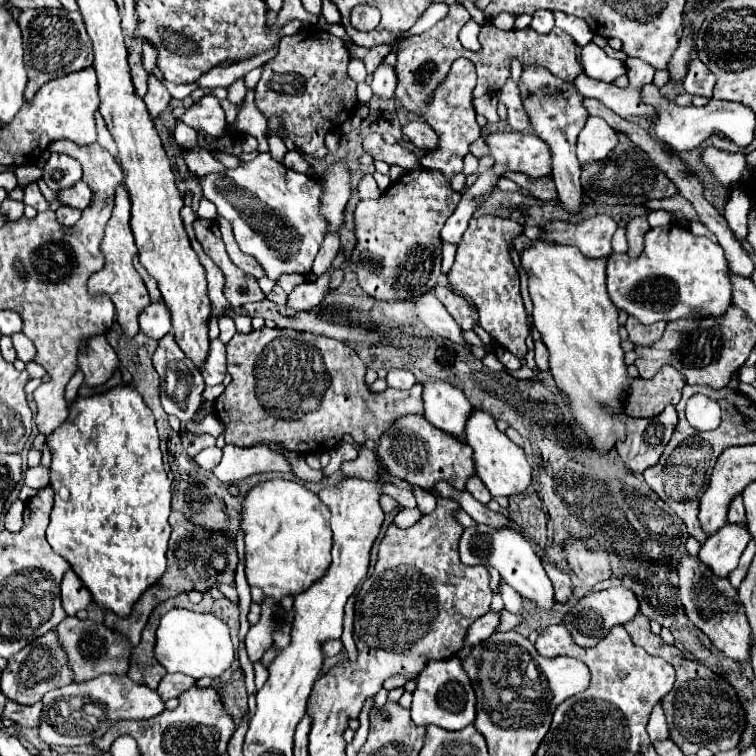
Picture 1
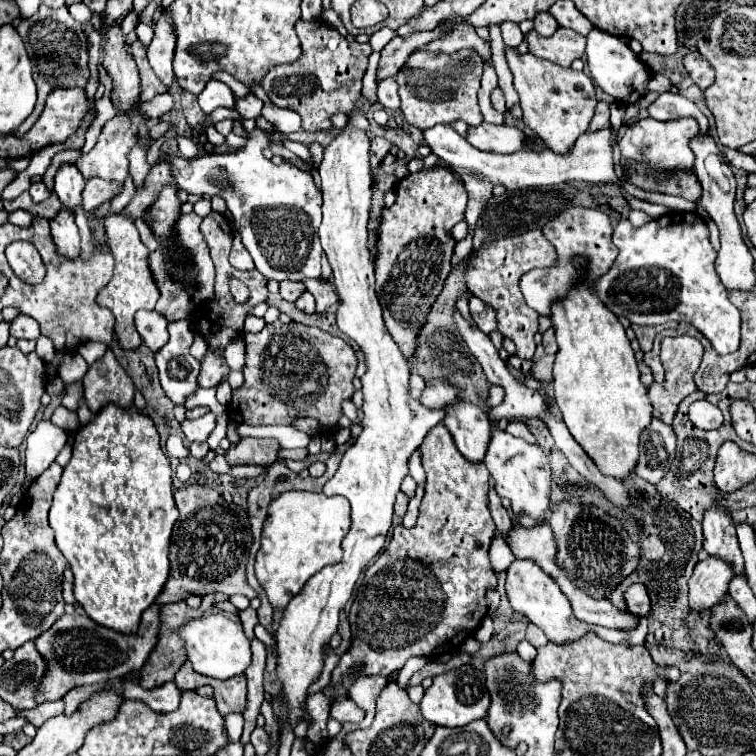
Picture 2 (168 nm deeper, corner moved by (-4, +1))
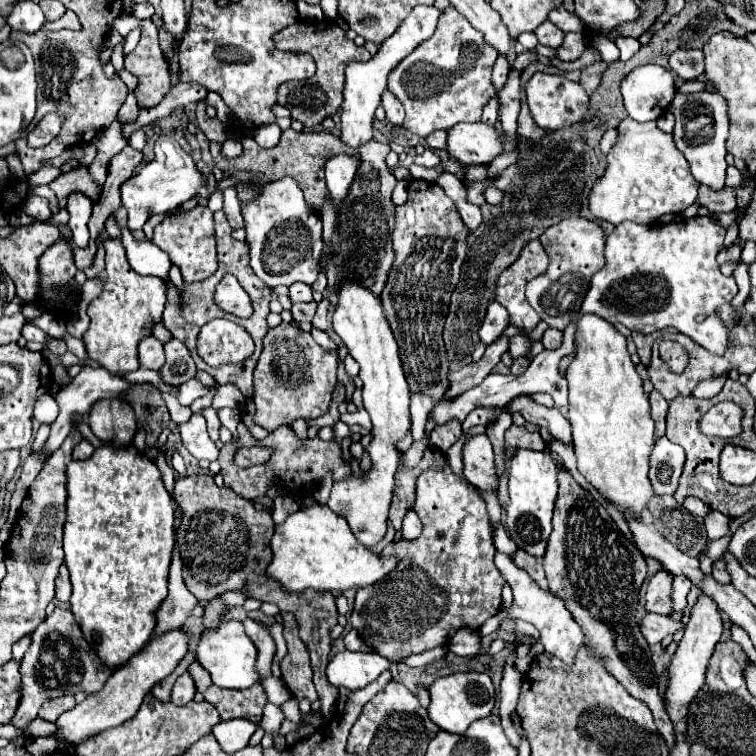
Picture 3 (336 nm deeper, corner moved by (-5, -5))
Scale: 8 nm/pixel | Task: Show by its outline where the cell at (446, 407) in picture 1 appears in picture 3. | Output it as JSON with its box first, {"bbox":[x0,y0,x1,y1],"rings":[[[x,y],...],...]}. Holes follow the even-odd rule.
{"bbox":[464,435,498,491],"rings":[[[474,435],[464,445],[464,475],[482,491],[498,491],[494,449],[486,435]]]}

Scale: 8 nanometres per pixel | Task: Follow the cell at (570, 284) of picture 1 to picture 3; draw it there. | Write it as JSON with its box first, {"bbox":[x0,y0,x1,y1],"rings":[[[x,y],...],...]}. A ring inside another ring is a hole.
{"bbox":[566,315,654,519],"rings":[[[582,315],[578,319],[576,359],[568,367],[566,379],[570,385],[568,419],[572,425],[572,443],[578,457],[578,471],[610,507],[622,515],[630,513],[632,519],[640,519],[642,509],[654,495],[648,479],[650,453],[654,447],[654,421],[650,417],[650,403],[642,389],[642,379],[626,351],[626,339],[612,325],[608,325],[608,321],[596,315]]]}

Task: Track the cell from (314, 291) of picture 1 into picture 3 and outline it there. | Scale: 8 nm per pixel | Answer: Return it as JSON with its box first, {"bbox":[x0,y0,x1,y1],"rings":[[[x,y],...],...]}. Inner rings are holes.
{"bbox":[292,301,316,323],"rings":[[[310,301],[310,303],[294,303],[292,305],[292,315],[300,323],[310,323],[314,313],[316,313],[316,303],[314,301]]]}

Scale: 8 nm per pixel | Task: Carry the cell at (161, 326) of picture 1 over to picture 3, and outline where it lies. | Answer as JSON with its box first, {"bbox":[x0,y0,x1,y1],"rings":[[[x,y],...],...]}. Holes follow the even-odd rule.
{"bbox":[138,335,164,371],"rings":[[[154,335],[144,337],[138,345],[138,361],[140,367],[160,371],[164,365],[164,345]]]}

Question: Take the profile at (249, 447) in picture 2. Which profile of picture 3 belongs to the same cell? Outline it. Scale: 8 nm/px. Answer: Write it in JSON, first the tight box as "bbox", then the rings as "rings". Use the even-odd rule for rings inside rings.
{"bbox":[220,421,352,499],"rings":[[[240,421],[238,423],[238,441],[230,441],[220,449],[220,473],[224,477],[224,485],[230,487],[236,495],[244,497],[244,499],[256,499],[258,495],[266,495],[270,485],[276,483],[294,483],[292,487],[296,487],[298,491],[304,493],[312,493],[328,473],[332,473],[332,479],[346,479],[348,475],[352,475],[352,467],[342,459],[342,449],[338,441],[322,441],[318,437],[314,439],[306,439],[300,441],[296,437],[296,433],[292,431],[290,425],[282,425],[276,431],[272,431],[266,439],[254,439],[252,433],[246,429],[246,425]],[[250,443],[266,443],[268,447],[274,447],[274,455],[268,463],[264,465],[256,465],[256,467],[248,467],[248,469],[240,469],[234,465],[232,461],[232,453],[236,451],[236,447],[242,445],[250,445]]]}

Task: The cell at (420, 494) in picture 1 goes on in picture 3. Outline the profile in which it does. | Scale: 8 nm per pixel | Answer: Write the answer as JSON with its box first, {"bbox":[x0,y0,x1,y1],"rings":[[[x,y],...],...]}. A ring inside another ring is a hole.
{"bbox":[410,395,434,441],"rings":[[[412,395],[410,415],[412,415],[414,441],[418,441],[424,435],[424,427],[426,427],[426,421],[428,421],[428,415],[432,409],[434,409],[434,403],[432,403],[432,399],[428,399],[428,395]]]}

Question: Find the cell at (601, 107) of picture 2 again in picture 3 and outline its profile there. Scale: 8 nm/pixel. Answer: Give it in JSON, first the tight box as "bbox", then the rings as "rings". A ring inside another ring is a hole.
{"bbox":[488,149,518,177],"rings":[[[514,149],[514,151],[510,151],[510,153],[502,153],[502,155],[498,155],[492,163],[490,163],[490,167],[488,167],[488,177],[498,177],[498,173],[500,171],[504,171],[506,167],[510,167],[510,165],[514,165],[516,163],[516,159],[518,159],[518,149]]]}

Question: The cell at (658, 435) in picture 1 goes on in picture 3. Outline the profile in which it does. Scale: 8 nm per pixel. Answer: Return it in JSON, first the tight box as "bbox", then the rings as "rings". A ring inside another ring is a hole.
{"bbox":[650,437,686,495],"rings":[[[666,437],[656,441],[650,455],[650,481],[656,495],[672,495],[676,491],[684,461],[686,453],[680,445],[668,441]]]}

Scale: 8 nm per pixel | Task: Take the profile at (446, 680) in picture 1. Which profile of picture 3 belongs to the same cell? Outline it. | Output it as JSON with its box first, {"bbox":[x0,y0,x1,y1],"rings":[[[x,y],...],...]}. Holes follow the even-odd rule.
{"bbox":[430,673,494,733],"rings":[[[454,673],[440,677],[430,687],[430,719],[438,723],[440,729],[450,733],[464,733],[468,725],[476,719],[484,719],[494,709],[494,685],[486,673]]]}

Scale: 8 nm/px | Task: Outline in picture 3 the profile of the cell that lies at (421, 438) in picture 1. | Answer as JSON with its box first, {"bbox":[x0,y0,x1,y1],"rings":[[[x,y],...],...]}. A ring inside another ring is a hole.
{"bbox":[350,465,504,661],"rings":[[[444,465],[440,471],[428,469],[418,477],[416,505],[413,510],[424,523],[422,535],[414,541],[390,543],[382,551],[384,557],[394,553],[400,555],[400,563],[396,571],[388,575],[388,579],[356,591],[354,611],[350,615],[350,625],[376,647],[376,653],[388,657],[390,661],[398,661],[402,657],[408,657],[410,653],[422,653],[438,645],[448,645],[462,625],[478,629],[488,617],[496,615],[502,609],[500,591],[504,587],[504,577],[492,563],[496,547],[492,545],[490,519],[486,513],[486,503],[476,495],[476,491],[458,475],[454,475],[448,465]]]}

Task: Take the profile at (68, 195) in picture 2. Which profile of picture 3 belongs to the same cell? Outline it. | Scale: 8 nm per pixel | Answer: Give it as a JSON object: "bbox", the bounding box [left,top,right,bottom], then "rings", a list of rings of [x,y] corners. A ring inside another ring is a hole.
{"bbox":[66,193,94,249],"rings":[[[72,193],[72,195],[68,197],[66,209],[70,211],[70,221],[68,221],[68,225],[72,227],[72,233],[74,233],[74,239],[72,239],[72,241],[74,241],[76,247],[86,249],[88,243],[90,243],[88,221],[90,221],[94,203],[92,203],[86,195],[82,195],[82,193]]]}

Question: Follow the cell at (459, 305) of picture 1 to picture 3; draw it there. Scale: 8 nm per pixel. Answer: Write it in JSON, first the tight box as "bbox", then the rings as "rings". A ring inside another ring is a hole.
{"bbox":[480,301,510,345],"rings":[[[498,301],[490,303],[488,313],[486,313],[486,319],[484,319],[482,327],[480,327],[480,341],[484,345],[490,345],[492,341],[496,341],[504,333],[504,329],[508,325],[510,325],[508,311]]]}

